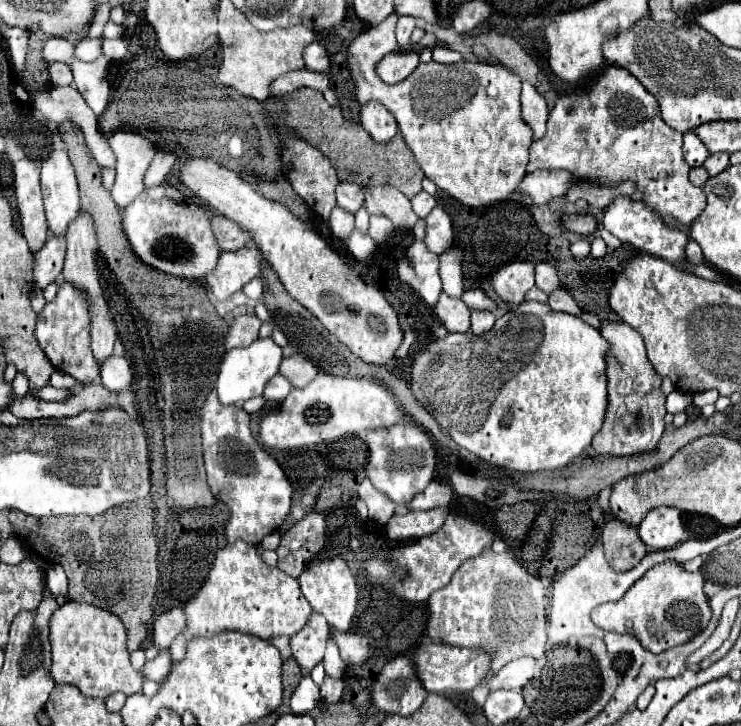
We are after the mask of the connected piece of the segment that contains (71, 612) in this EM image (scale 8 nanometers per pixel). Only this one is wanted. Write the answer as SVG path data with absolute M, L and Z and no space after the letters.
M67 600L59 606L49 622L51 642L51 668L49 676L55 684L75 684L89 698L107 698L113 692L137 694L141 692L143 678L161 682L171 670L171 656L163 650L155 660L145 662L145 670L135 670L129 662L127 634L123 622L99 606Z

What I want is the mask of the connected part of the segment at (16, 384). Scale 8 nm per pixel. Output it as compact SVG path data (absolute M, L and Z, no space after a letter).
M17 372L17 376L13 378L13 394L15 398L21 398L25 396L29 390L29 382L27 382L27 376L23 372Z

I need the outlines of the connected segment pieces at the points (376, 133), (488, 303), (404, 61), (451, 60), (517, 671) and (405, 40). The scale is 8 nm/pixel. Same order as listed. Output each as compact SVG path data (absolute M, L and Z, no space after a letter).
M367 102L361 106L361 124L377 142L389 142L397 134L393 114L379 102Z
M473 288L473 290L465 290L461 296L469 308L481 308L481 310L495 310L497 304L493 300L489 300L489 296L481 290L481 288Z
M391 52L377 64L377 74L385 84L397 84L405 80L417 68L417 64L419 64L417 52L409 52L409 54Z
M436 46L432 50L432 59L441 64L455 64L455 62L461 62L461 54L447 46Z
M517 658L509 664L505 664L501 668L501 672L487 682L487 688L493 690L493 688L503 688L503 690L509 690L509 688L523 688L533 676L535 676L535 666L537 666L537 660L535 658Z
M399 16L397 42L399 42L401 52L411 50L411 34L413 34L413 30L415 30L415 18L413 16Z

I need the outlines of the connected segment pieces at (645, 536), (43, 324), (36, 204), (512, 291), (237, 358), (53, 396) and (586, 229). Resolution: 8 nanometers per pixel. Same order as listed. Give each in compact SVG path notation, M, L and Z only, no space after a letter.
M657 506L647 512L637 532L649 550L673 548L683 540L685 534L681 510L671 506Z
M65 282L59 288L55 300L45 304L45 308L37 316L35 338L55 368L73 376L81 384L97 382L97 362L91 354L91 338L89 338L87 300L85 296L81 296L81 292L77 292L77 288Z
M23 158L13 164L13 174L17 178L15 192L17 192L21 232L29 242L31 250L37 252L41 244L45 244L47 240L47 224L39 186L39 166L29 158Z
M527 261L511 262L491 276L491 284L503 300L517 306L535 286L535 265Z
M259 338L247 348L233 348L225 354L221 362L221 372L217 376L219 400L221 404L243 404L249 398L261 396L267 382L279 372L283 360L283 350L273 342L273 338Z
M43 386L37 390L29 390L29 396L35 396L39 400L63 400L69 396L69 390L55 390L53 386Z
M565 214L563 228L581 236L589 236L597 230L597 218L593 214Z

